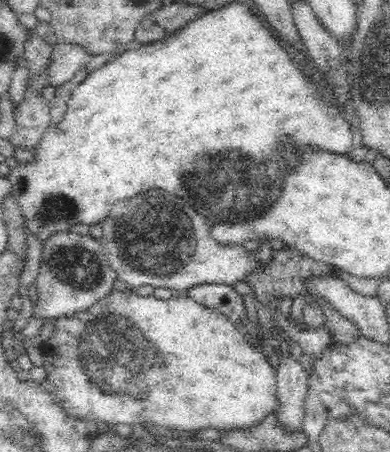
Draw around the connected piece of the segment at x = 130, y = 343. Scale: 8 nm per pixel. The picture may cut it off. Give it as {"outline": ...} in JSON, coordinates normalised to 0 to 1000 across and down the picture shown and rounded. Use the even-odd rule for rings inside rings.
{"outline":[[[290,639],[274,655],[256,659],[233,681],[190,690],[182,697],[123,706],[103,726],[108,752],[105,772],[115,783],[113,812],[123,821],[123,836],[144,861],[149,892],[185,920],[215,920],[228,929],[251,931],[254,938],[313,938],[341,942],[367,934],[392,934],[433,951],[505,954],[518,947],[551,947],[551,951],[587,951],[592,947],[649,947],[669,938],[690,918],[718,909],[721,887],[713,874],[708,847],[708,819],[695,810],[690,794],[679,792],[674,779],[664,779],[623,743],[623,737],[556,684],[515,677],[500,668],[495,657],[459,650],[456,657],[418,664],[397,653],[362,655],[346,644],[305,644]],[[392,765],[397,774],[377,779],[377,770]]]}

